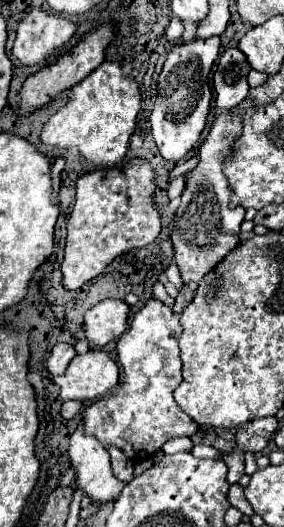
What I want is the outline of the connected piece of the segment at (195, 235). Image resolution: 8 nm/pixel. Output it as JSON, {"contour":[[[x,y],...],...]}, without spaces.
{"contour":[[[219,114],[213,122],[213,128],[207,140],[197,150],[199,164],[187,176],[187,188],[181,196],[179,210],[173,218],[171,242],[175,248],[175,264],[181,270],[181,278],[185,284],[201,282],[201,278],[213,270],[235,246],[239,246],[239,226],[243,222],[245,210],[241,206],[229,210],[227,202],[231,198],[231,188],[227,178],[221,174],[221,164],[229,156],[231,144],[239,138],[243,130],[241,114]]]}

